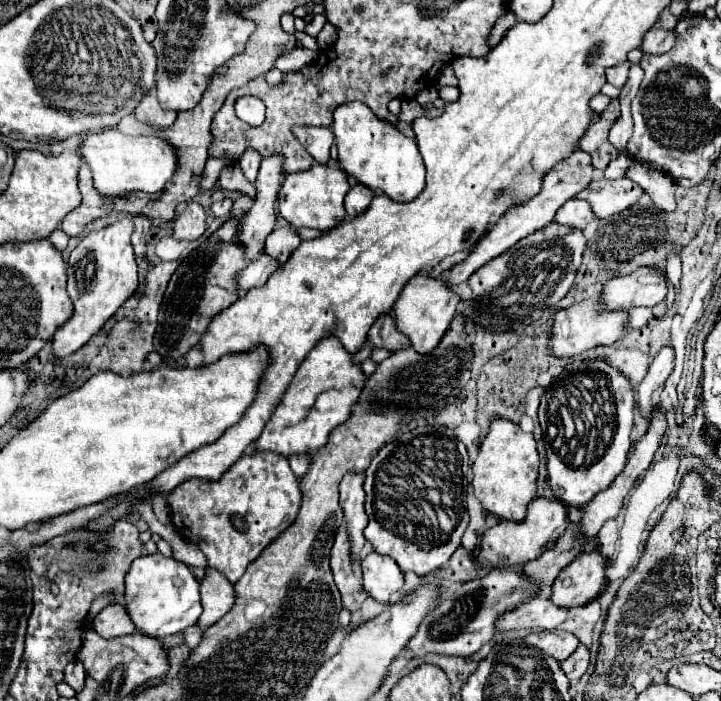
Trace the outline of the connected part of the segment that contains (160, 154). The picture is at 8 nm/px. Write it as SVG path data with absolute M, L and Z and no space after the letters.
M101 130L87 134L79 144L81 158L93 172L93 186L103 196L121 196L125 192L159 192L173 178L177 168L175 150L157 136L129 136L119 130Z

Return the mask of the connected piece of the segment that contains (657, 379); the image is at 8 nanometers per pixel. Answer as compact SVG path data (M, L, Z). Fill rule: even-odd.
M671 346L663 348L655 356L653 364L647 370L647 376L643 378L643 382L637 388L637 408L645 420L649 420L651 410L655 410L655 406L661 404L661 392L663 392L669 372L673 370L673 360L675 360L673 348Z

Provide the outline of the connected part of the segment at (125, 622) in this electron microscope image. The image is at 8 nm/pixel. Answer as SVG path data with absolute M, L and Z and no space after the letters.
M109 604L93 618L93 630L101 638L119 638L135 632L135 626L131 618L127 616L125 608L121 604Z

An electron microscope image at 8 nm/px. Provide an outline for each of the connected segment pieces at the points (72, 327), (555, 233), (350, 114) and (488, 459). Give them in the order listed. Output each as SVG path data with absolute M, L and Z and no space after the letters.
M129 216L119 218L115 224L87 234L79 246L71 252L69 258L69 282L67 290L73 300L75 312L67 324L63 324L53 336L53 354L55 358L65 358L77 352L81 346L89 342L93 334L97 334L103 324L119 310L119 306L133 296L139 286L137 280L137 264L131 246L133 220Z
M549 224L545 230L539 230L523 240L519 240L507 254L501 254L481 266L475 274L469 278L471 288L471 302L475 306L475 318L473 322L481 326L485 332L523 332L531 322L539 320L543 316L543 310L557 304L561 298L567 296L569 288L573 286L573 278L581 264L581 254L585 250L587 238L581 230L571 230L569 226L557 226Z
M347 102L333 114L333 134L339 150L339 166L359 184L381 190L395 202L411 202L425 188L425 164L417 142L401 134L387 120L377 118L363 102Z
M497 418L491 422L489 434L485 436L473 464L475 496L487 512L503 520L523 522L527 506L537 494L537 468L539 454L535 448L533 434L525 434L517 424Z

